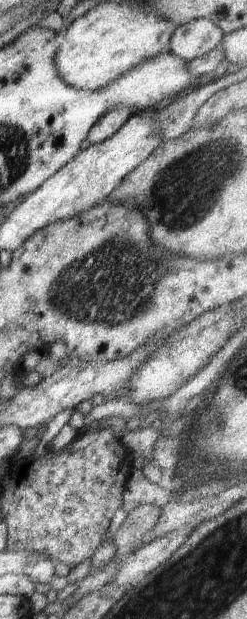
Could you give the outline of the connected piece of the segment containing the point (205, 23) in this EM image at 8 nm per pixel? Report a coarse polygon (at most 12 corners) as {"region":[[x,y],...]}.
{"region":[[212,20],[177,27],[170,53],[189,62],[218,49],[224,36]]}

